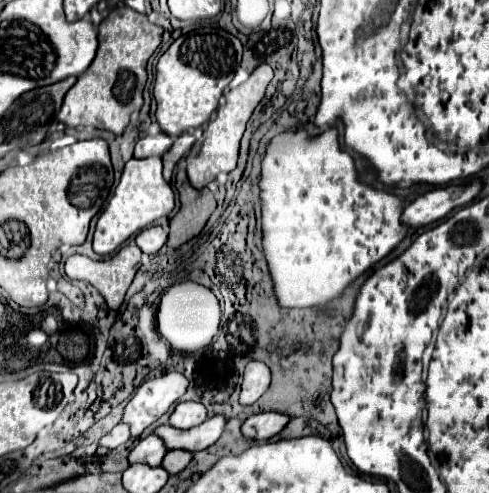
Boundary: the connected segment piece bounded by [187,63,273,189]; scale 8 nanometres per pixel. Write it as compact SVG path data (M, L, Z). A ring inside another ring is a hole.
M263 63L251 73L251 77L243 85L239 85L237 89L231 89L225 95L225 103L219 105L219 109L215 113L215 119L207 125L207 129L203 131L203 137L197 141L191 155L187 157L187 175L189 175L189 181L191 181L193 187L203 189L221 171L229 173L229 171L235 169L237 157L239 157L239 145L241 145L241 137L245 133L247 121L251 119L259 101L265 97L265 89L267 89L271 79L273 79L273 69L267 63Z

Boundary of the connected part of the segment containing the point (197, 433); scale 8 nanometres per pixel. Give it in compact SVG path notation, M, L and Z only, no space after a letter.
M213 415L207 421L203 421L201 425L181 431L175 429L171 425L161 425L155 429L155 433L165 441L167 449L185 449L185 451L201 451L209 445L213 445L223 429L225 429L227 419L223 415Z

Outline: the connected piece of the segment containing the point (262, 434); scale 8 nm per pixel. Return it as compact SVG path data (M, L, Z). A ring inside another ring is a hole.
M269 411L269 413L251 415L243 423L241 429L243 429L243 435L245 437L251 437L251 439L257 439L257 441L267 441L267 439L279 435L289 421L291 421L291 417L287 417L283 413Z

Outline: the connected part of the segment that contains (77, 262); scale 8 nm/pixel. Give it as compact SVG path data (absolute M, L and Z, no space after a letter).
M129 243L129 245L123 245L113 257L109 259L101 259L101 261L95 261L95 259L89 259L85 255L71 255L67 261L65 261L65 273L71 277L71 279L79 279L79 281L87 281L91 283L107 301L107 305L111 309L119 309L121 303L123 303L123 297L135 277L135 273L139 271L141 267L141 249L135 245L135 243Z

